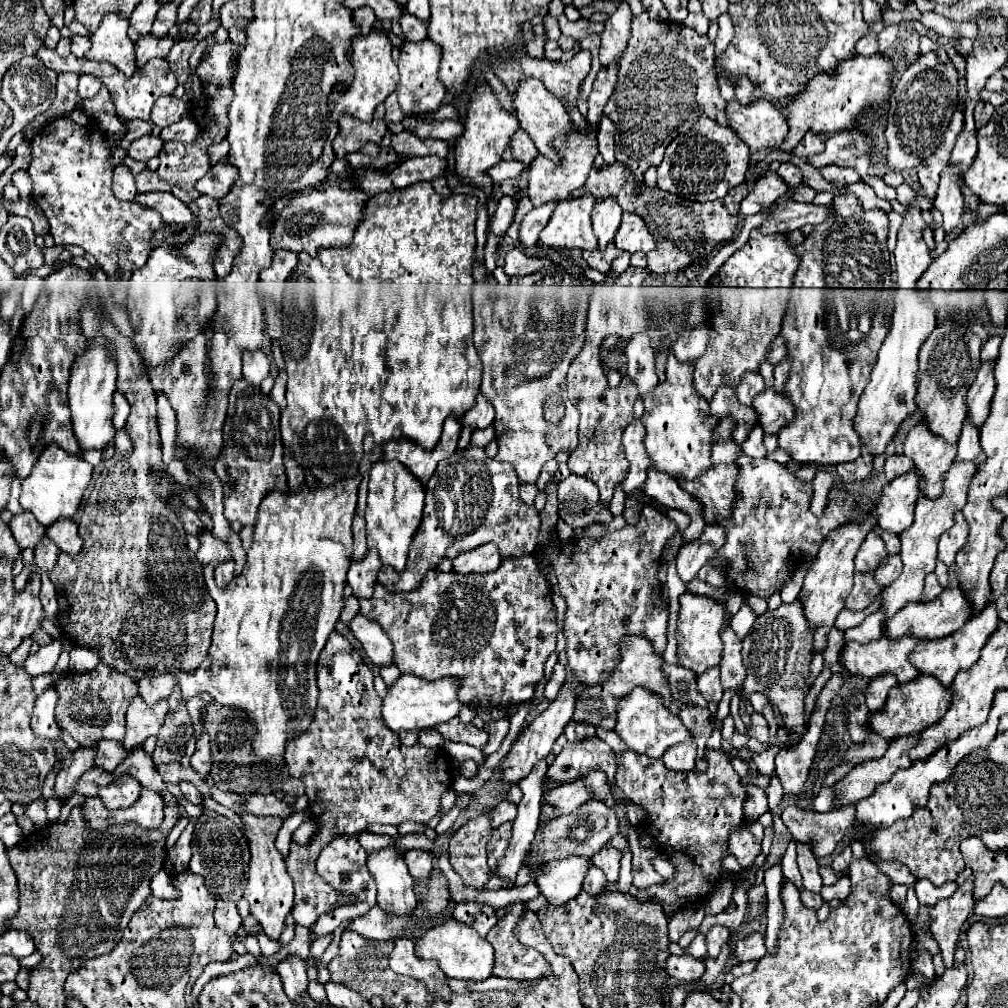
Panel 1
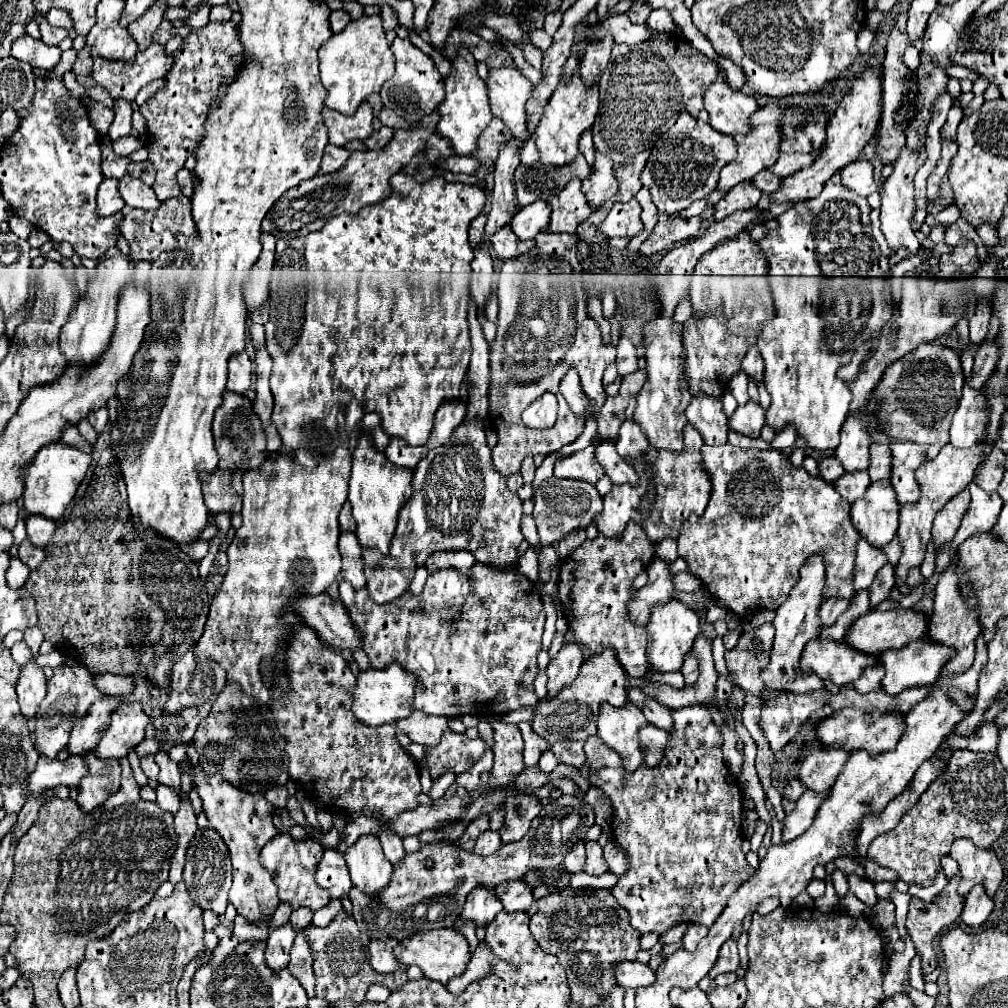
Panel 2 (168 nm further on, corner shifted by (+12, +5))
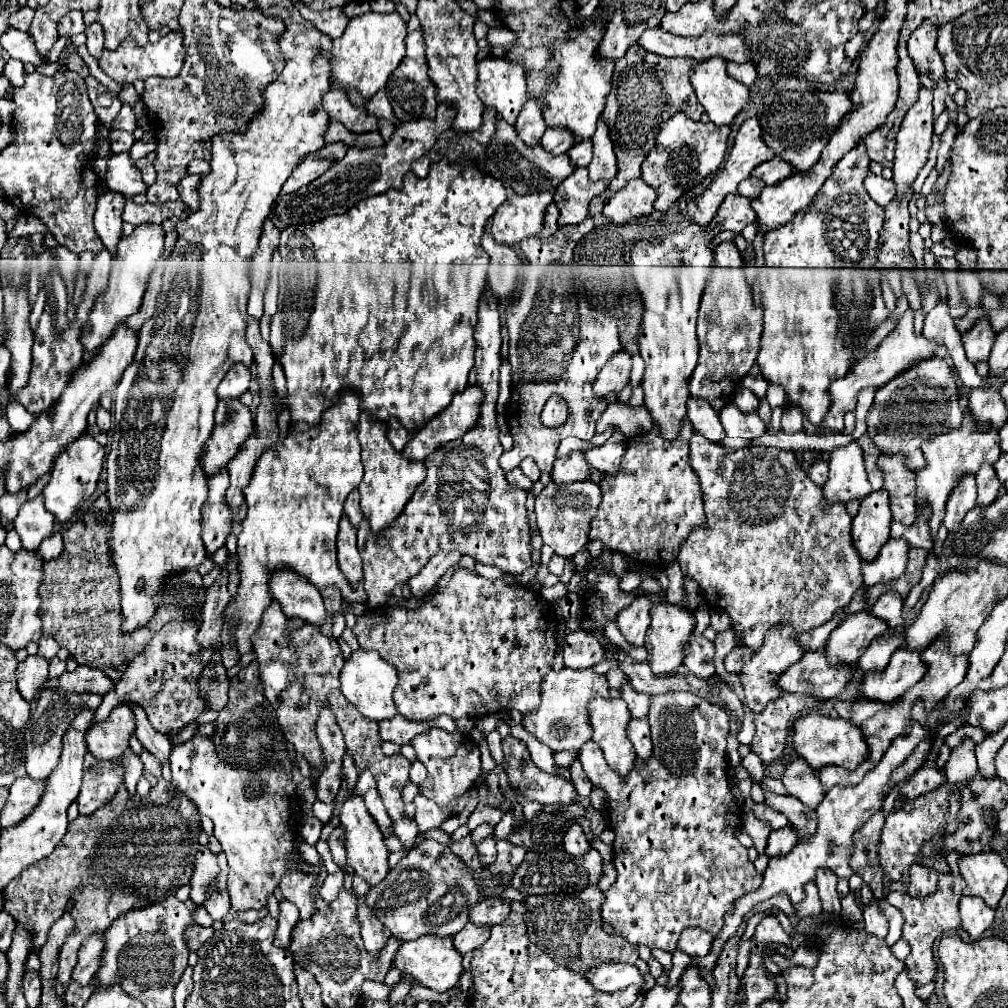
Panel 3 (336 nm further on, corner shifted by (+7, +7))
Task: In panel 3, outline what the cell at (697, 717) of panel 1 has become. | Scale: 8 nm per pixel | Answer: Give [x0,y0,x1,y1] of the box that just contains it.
[620,683,650,719]

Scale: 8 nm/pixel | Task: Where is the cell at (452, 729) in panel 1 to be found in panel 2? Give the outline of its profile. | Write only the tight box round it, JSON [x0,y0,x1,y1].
[395,711,447,747]

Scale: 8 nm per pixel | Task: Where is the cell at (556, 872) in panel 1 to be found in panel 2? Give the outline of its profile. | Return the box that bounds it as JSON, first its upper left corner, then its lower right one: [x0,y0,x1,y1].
[497,879,535,911]

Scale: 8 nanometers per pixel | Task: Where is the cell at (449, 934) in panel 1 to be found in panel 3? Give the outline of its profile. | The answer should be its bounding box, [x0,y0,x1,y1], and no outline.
[394,935,462,993]

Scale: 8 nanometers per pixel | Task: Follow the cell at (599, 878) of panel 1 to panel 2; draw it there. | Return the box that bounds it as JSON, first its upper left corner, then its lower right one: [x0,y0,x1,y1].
[563,843,587,873]

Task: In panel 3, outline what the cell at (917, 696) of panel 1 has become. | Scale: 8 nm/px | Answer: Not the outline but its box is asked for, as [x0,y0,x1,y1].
[792,713,868,771]

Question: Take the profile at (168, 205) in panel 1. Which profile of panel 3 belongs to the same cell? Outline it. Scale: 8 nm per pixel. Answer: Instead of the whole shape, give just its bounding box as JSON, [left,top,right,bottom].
[106,153,146,197]

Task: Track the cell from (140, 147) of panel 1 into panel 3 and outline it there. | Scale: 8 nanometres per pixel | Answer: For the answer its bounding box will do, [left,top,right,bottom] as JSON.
[110,131,134,153]

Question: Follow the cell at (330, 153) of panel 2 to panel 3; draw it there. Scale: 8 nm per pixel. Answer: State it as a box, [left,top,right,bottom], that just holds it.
[280,159,332,197]

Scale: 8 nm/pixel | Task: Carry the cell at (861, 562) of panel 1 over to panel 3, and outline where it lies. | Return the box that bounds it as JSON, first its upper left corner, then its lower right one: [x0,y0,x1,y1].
[862,539,908,587]

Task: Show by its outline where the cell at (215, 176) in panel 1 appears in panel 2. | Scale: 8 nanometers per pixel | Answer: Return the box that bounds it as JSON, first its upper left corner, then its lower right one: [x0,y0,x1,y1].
[177,169,195,197]

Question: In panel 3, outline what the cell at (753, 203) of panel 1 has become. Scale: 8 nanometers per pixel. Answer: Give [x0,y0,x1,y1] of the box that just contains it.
[710,195,754,233]

